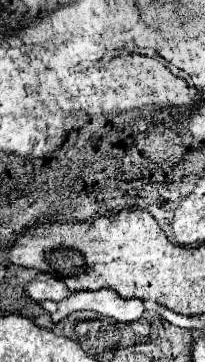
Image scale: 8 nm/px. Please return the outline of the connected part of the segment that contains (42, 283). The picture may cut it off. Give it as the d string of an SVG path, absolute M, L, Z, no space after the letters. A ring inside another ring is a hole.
M46 278L46 280L32 280L32 284L28 284L26 294L32 300L62 300L64 296L68 296L68 288L62 280Z

